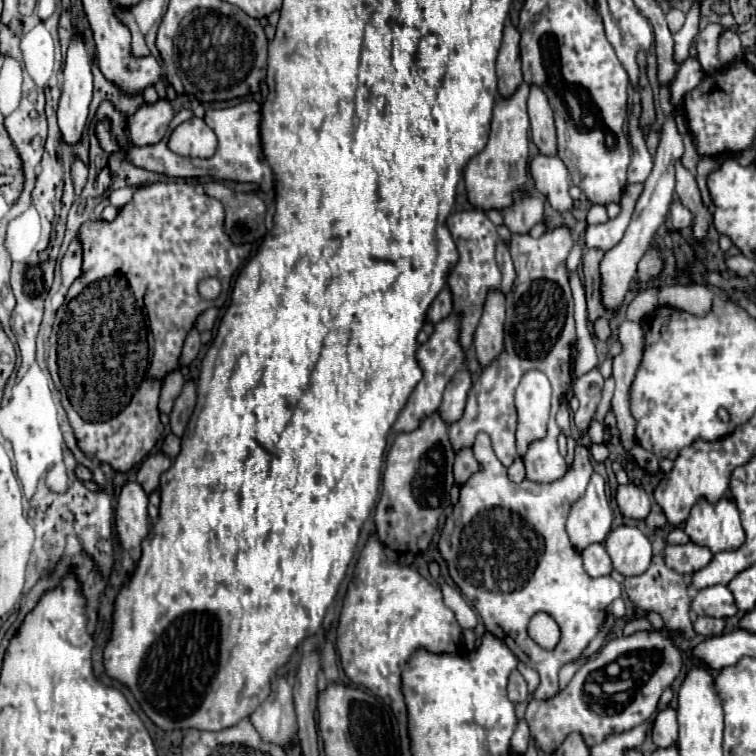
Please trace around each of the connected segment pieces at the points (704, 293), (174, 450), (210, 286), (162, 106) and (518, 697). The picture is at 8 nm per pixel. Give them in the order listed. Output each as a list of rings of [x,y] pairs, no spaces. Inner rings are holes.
[[[663,284],[659,290],[661,306],[675,306],[685,312],[703,316],[709,312],[713,302],[713,290],[707,284]]]
[[[175,434],[165,436],[163,446],[161,446],[161,452],[163,452],[163,454],[167,454],[171,460],[175,460],[175,456],[179,454],[179,438],[177,438]]]
[[[206,278],[199,283],[198,291],[205,300],[215,300],[221,293],[221,282],[217,278]]]
[[[157,100],[155,104],[143,104],[135,116],[127,120],[131,146],[151,146],[157,144],[173,118],[173,108],[167,100]]]
[[[513,670],[511,672],[511,678],[509,678],[509,698],[513,702],[523,702],[527,698],[527,682],[525,678],[519,674],[519,670]]]

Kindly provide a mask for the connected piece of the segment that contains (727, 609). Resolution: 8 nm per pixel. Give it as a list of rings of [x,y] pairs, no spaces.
[[[723,584],[699,590],[697,596],[691,600],[691,610],[697,616],[705,614],[705,616],[713,616],[713,618],[727,618],[727,616],[737,614],[733,594]]]

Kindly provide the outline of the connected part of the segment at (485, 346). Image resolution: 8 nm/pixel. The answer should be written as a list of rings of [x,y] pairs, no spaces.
[[[495,290],[489,292],[473,342],[481,368],[489,366],[489,362],[493,362],[493,358],[497,358],[503,352],[505,338],[503,324],[505,324],[505,296],[499,290]]]

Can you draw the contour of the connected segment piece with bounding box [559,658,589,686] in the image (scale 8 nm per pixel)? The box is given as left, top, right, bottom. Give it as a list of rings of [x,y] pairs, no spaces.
[[[579,658],[577,662],[569,662],[567,666],[563,666],[563,668],[561,668],[561,672],[559,672],[561,686],[565,686],[565,684],[567,684],[567,682],[573,678],[573,674],[575,674],[575,672],[581,668],[581,664],[583,664],[583,662],[587,662],[587,660],[589,660],[589,658]]]

